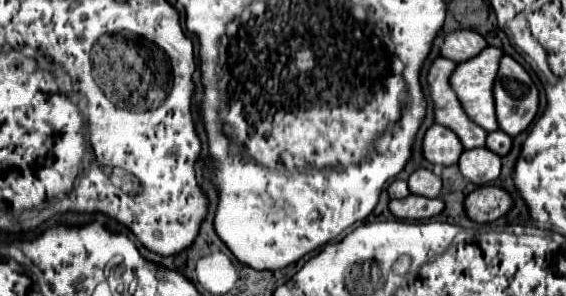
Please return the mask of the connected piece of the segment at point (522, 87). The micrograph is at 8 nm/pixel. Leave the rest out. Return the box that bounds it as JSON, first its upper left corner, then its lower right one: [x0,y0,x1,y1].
[495,55,539,137]

